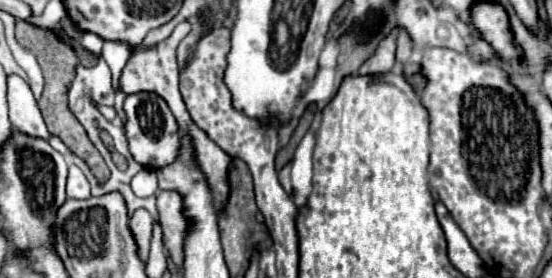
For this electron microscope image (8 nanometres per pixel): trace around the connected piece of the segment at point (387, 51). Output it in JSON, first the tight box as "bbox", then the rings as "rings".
{"bbox":[359,31,399,75],"rings":[[[393,31],[387,39],[379,43],[377,53],[365,61],[365,65],[359,69],[359,75],[383,75],[389,73],[395,65],[395,41],[397,41],[399,31]]]}

